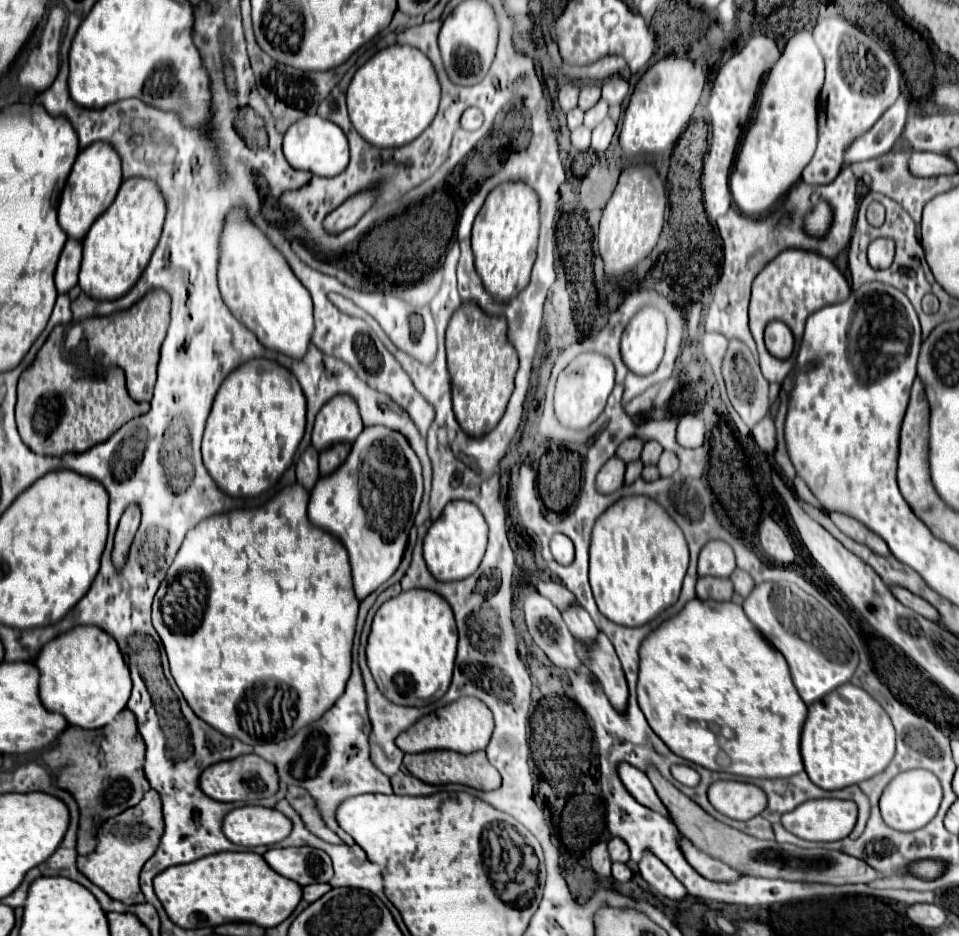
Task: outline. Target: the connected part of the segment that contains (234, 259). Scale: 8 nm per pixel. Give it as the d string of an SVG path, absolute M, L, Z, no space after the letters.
M233 209L221 235L219 289L231 313L257 335L261 345L293 359L303 359L315 331L313 301L303 283L295 277L285 257L269 239L247 221L243 209Z

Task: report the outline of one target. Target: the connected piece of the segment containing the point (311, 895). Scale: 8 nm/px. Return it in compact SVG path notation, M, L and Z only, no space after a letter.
M307 885L307 887L303 887L303 899L307 903L313 903L321 895L325 895L329 889L331 889L331 885Z

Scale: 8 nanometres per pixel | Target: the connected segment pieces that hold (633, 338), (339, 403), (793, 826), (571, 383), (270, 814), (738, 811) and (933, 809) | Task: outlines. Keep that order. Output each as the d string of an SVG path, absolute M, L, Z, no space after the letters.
M643 307L625 327L621 357L635 375L649 375L657 369L665 347L665 315L655 307Z
M335 395L317 413L313 427L313 447L323 451L337 443L353 443L363 431L357 403L349 395Z
M839 799L807 801L795 807L795 811L781 815L783 827L789 833L807 841L839 841L853 831L855 821L857 821L857 805L853 801L839 801Z
M599 353L577 355L557 377L555 385L555 415L569 429L587 429L605 409L607 397L615 385L613 363Z
M245 805L225 815L223 833L241 847L275 845L291 833L291 821L275 809Z
M715 781L709 787L711 805L737 821L749 821L767 807L765 793L753 783Z
M911 769L899 773L883 791L879 807L883 821L895 829L895 831L915 831L919 827L925 827L939 809L941 803L941 785L939 779L925 769Z

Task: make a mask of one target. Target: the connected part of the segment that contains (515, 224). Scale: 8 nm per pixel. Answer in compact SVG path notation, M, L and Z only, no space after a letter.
M509 181L501 183L487 195L473 223L471 247L475 255L475 269L489 295L495 295L495 299L505 303L507 299L511 299L511 295L519 295L523 287L527 287L531 267L537 255L537 235L539 199L531 187L521 181Z

